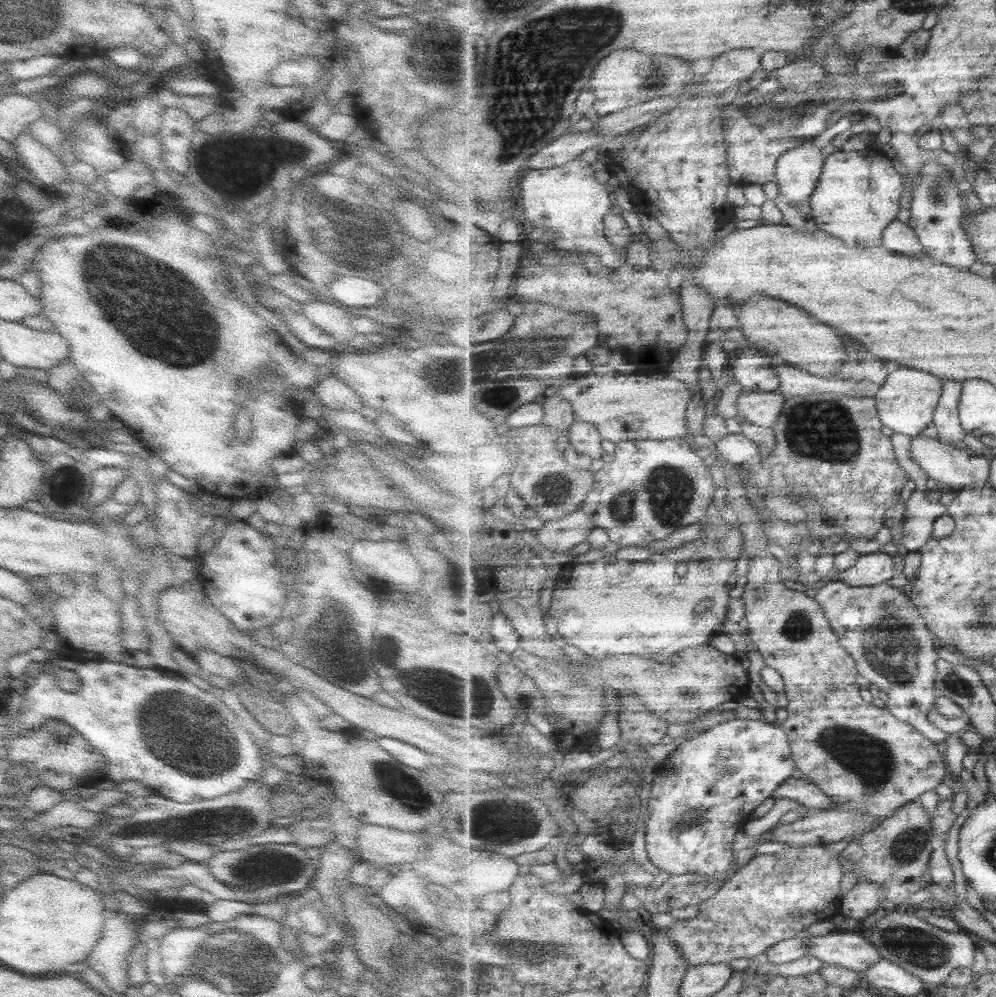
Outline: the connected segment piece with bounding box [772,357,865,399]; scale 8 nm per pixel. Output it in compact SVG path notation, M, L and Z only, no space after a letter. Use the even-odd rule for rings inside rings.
M772 357L774 369L778 372L780 386L778 392L786 399L794 396L808 396L809 394L837 394L837 396L853 396L864 398L865 393L859 392L857 382L845 380L836 376L820 377L809 374L799 367L789 365Z

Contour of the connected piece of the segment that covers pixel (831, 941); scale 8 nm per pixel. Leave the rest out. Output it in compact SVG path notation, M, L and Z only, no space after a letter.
M833 931L804 939L810 946L810 955L824 963L838 964L861 974L882 959L878 946L859 932Z

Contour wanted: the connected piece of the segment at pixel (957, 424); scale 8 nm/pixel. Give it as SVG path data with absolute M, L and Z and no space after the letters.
M944 381L943 393L937 405L932 422L942 442L956 442L962 445L966 441L968 432L960 421L960 401L964 384L962 382Z

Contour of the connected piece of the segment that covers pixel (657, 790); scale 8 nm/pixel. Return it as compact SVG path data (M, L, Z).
M762 718L758 720L739 720L739 719L733 719L725 722L719 722L718 725L715 725L714 727L711 727L710 729L707 729L706 731L699 732L692 736L692 738L688 738L684 743L681 743L677 748L669 754L668 758L665 762L659 763L656 765L655 770L655 777L653 779L651 789L650 789L650 795L648 796L648 803L646 804L646 810L642 813L648 812L648 817L645 820L646 827L645 827L645 848L646 852L648 854L648 858L650 862L653 864L653 866L656 869L660 869L663 872L666 872L669 875L672 876L681 876L682 874L702 874L705 876L713 877L714 879L725 879L726 882L729 880L733 875L736 874L736 872L739 870L738 866L734 864L734 851L735 851L735 837L738 835L738 832L742 828L742 826L745 826L749 821L749 816L755 812L755 808L759 808L767 798L772 798L774 796L774 793L777 789L779 789L786 781L789 781L789 778L792 778L793 774L795 774L796 770L796 763L794 762L794 758L792 757L792 748L789 748L789 740L787 740L787 734L785 734L785 730L779 725L779 723L767 723Z

